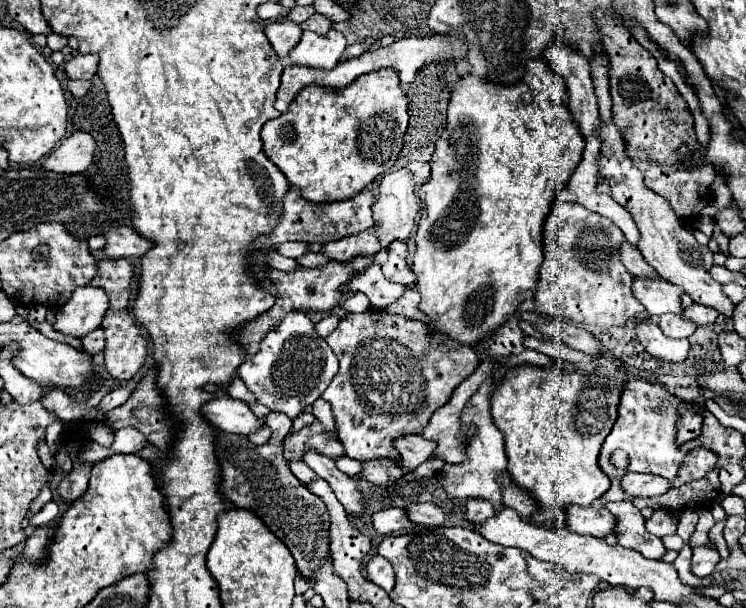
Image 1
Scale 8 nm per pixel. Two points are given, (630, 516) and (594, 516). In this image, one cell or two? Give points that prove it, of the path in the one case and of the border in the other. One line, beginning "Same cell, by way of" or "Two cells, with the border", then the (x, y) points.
Two cells, with the border (602, 504), (604, 507), (606, 507), (606, 509), (609, 509), (617, 518), (619, 518), (619, 526), (615, 530), (616, 536)

